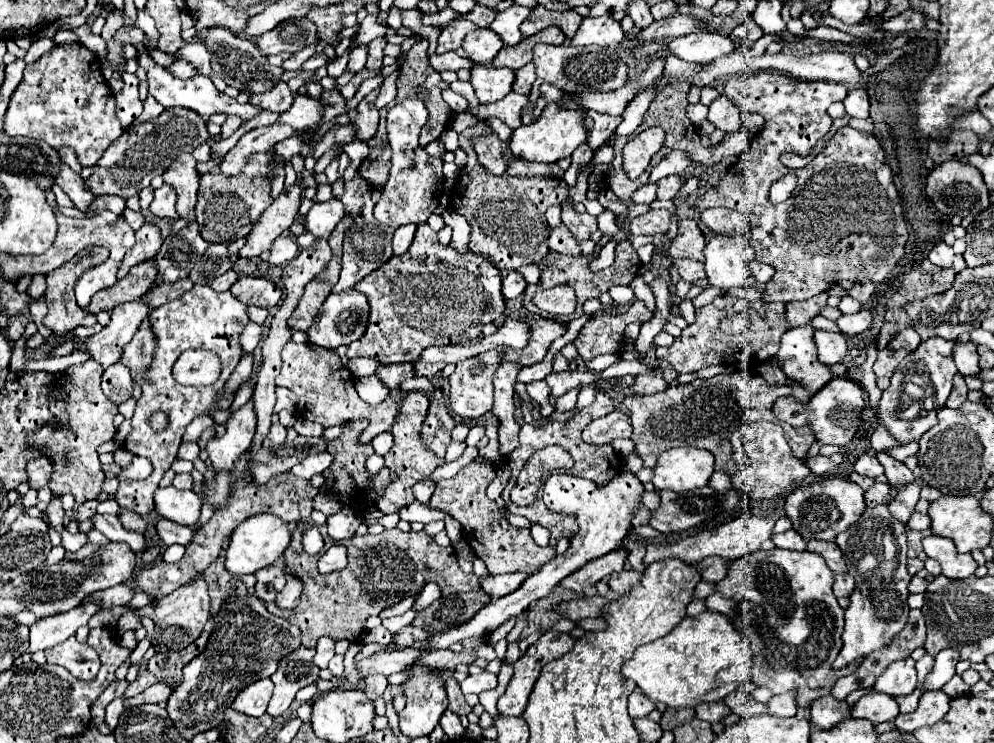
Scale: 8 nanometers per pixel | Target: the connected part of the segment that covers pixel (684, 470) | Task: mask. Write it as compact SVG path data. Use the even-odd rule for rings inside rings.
M682 446L662 452L662 458L658 458L658 464L654 466L652 484L656 490L670 488L674 492L686 492L706 486L712 472L714 456L710 452Z

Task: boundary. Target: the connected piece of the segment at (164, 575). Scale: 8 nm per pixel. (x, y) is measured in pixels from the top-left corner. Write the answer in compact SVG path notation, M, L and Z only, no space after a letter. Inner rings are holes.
M286 472L286 474L276 474L272 476L266 484L256 484L250 480L240 480L232 492L232 496L228 498L228 504L220 510L214 512L214 516L208 520L208 524L204 524L198 532L194 532L194 538L192 542L186 546L186 554L180 562L176 564L168 564L164 560L156 560L156 564L152 566L146 566L142 568L134 582L136 582L136 588L138 590L144 590L152 600L160 598L162 592L174 592L174 588L180 588L188 582L192 582L198 574L202 574L202 570L212 564L220 550L222 550L222 544L226 538L230 538L230 534L234 532L234 528L244 522L246 518L254 516L254 514L262 514L262 512L268 512L268 514L274 514L278 518L282 518L284 522L288 524L294 524L294 522L300 522L300 512L298 512L298 500L302 498L314 498L318 494L318 488L312 486L308 480L302 480L302 478L296 478L292 472Z

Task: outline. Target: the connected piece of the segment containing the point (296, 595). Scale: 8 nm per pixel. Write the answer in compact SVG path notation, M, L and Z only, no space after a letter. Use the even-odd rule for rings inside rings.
M288 574L288 584L284 586L284 590L276 596L276 604L284 610L292 610L302 594L302 582L298 578L294 578L292 574Z

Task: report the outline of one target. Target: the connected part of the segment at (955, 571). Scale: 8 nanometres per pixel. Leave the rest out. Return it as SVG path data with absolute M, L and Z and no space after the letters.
M930 534L930 536L922 538L922 546L924 546L926 556L940 562L942 574L950 580L964 580L964 578L972 576L978 566L976 560L972 558L972 554L960 554L954 548L954 542L950 538Z

